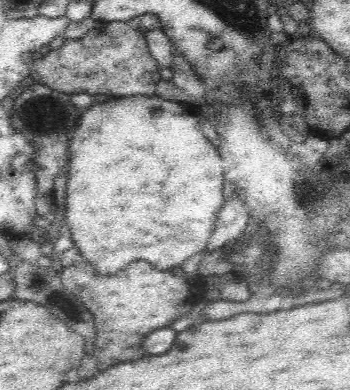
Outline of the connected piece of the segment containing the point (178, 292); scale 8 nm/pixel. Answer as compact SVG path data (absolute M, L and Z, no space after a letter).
M82 259L59 271L62 286L73 293L93 314L96 322L94 358L98 370L144 356L143 340L156 328L168 326L178 318L178 306L192 294L188 278L180 266L160 272L146 262L134 262L112 276L98 276L94 267Z

